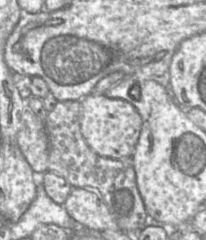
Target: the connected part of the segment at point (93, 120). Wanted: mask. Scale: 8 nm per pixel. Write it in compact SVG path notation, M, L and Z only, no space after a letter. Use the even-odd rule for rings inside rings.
M90 93L81 100L80 127L87 145L99 156L111 159L132 157L137 145L142 118L136 108L121 99Z

